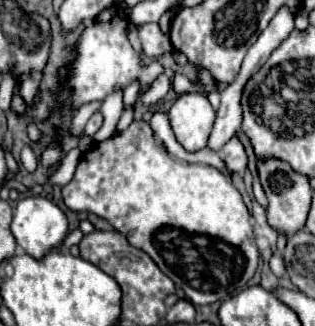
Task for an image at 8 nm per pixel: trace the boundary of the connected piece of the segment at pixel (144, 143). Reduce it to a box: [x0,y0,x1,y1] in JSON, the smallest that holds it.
[63,121,259,305]

